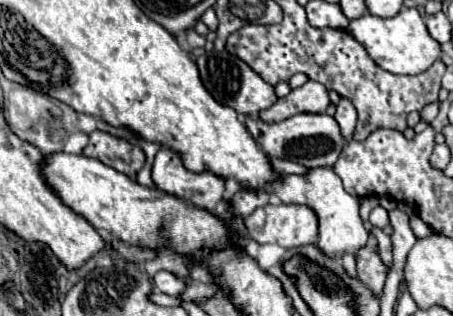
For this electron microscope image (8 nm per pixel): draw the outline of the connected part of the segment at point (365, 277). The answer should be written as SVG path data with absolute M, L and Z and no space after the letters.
M373 235L369 237L369 243L357 253L357 273L359 273L359 279L371 291L375 291L375 297L383 295L387 267L381 263L377 255L377 241L373 239Z

